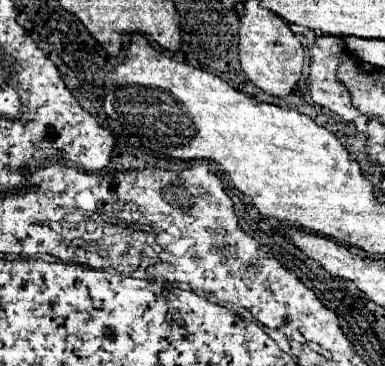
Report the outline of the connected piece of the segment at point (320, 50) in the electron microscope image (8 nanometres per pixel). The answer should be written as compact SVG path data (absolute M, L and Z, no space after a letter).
M334 35L318 37L312 47L312 67L310 67L310 97L316 105L322 105L342 117L344 121L354 121L360 113L352 107L348 99L348 89L336 79L336 67L346 53L344 41Z

